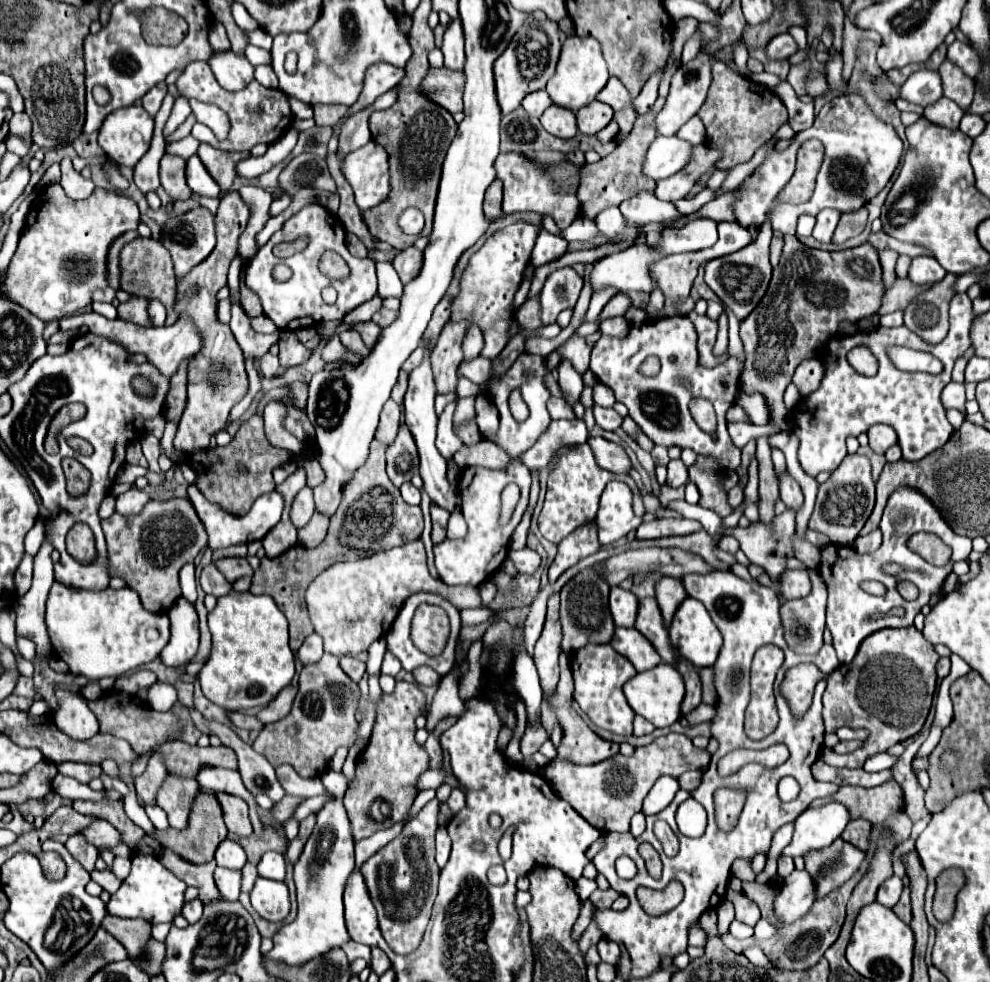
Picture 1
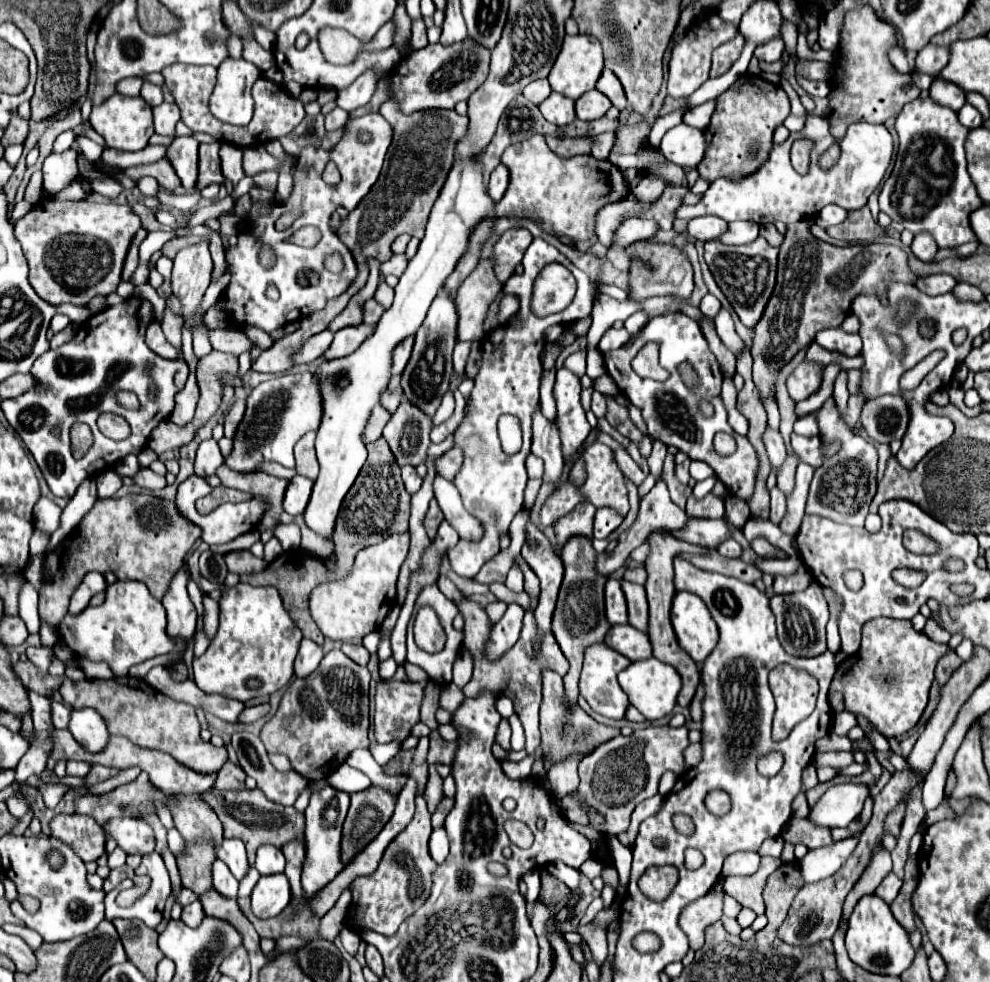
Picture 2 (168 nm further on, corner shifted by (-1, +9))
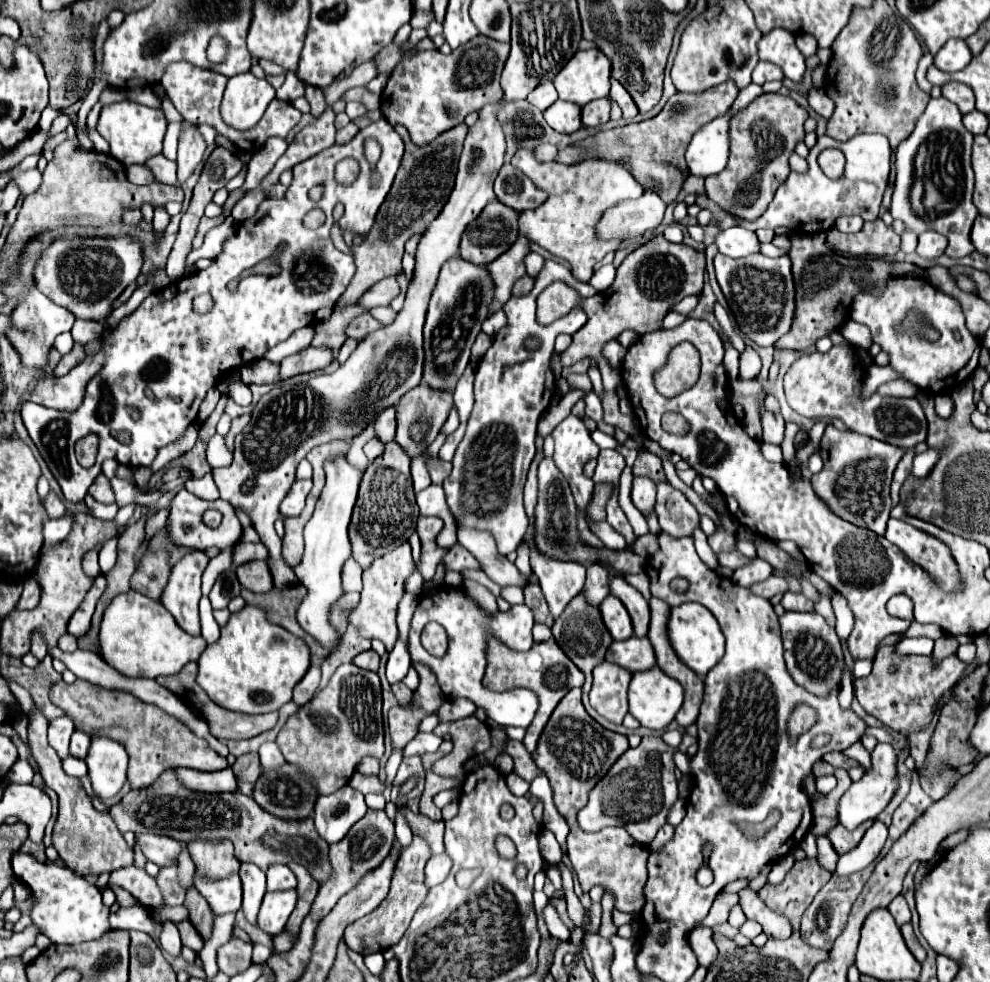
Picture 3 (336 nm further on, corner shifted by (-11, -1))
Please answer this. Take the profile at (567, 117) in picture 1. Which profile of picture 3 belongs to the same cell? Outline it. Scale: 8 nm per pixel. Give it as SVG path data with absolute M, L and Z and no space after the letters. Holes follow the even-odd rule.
M560 99L544 111L544 119L558 133L574 133L582 127L580 107L568 101L560 101Z

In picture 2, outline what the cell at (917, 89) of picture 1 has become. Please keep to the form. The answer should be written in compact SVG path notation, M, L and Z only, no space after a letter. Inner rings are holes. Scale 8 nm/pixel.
M926 45L918 57L916 57L916 71L926 73L932 79L940 77L940 71L948 63L948 47L936 47L936 45Z

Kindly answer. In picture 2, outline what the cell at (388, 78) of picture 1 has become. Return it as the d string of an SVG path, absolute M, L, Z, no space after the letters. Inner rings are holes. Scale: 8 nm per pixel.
M368 69L366 73L362 73L358 77L358 81L354 81L350 85L350 89L344 89L342 93L338 93L336 103L338 103L338 107L342 107L344 111L350 113L350 111L366 105L372 99L372 95L376 93L376 89L378 89L378 71Z

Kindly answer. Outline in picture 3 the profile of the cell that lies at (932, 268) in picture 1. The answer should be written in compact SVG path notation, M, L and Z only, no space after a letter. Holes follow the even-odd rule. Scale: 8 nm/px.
M924 231L920 233L918 237L918 249L916 253L920 257L926 257L926 259L938 259L946 249L946 239L944 235L936 233L936 231Z

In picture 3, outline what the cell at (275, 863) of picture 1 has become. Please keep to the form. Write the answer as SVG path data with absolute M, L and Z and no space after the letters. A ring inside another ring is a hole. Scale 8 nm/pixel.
M272 865L268 871L268 891L296 889L296 877L286 865Z

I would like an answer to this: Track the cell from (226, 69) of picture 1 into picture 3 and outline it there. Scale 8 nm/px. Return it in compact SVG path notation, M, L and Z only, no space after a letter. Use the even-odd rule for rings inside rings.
M250 71L240 73L228 79L224 101L222 101L222 119L240 131L254 127L264 115L268 103L274 99L276 91L266 79L254 77Z

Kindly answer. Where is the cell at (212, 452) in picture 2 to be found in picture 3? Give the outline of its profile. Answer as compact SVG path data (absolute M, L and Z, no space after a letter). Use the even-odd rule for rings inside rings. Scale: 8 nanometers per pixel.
M206 473L202 479L188 479L184 483L184 487L200 499L216 499L218 497L218 489L216 489L210 473Z

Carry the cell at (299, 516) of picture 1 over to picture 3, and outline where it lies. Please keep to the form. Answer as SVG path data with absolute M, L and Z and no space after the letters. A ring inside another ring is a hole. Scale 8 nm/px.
M296 479L290 487L290 491L286 493L286 497L282 499L280 503L280 513L284 517L296 517L302 513L304 509L304 501L306 501L306 495L310 493L310 487L312 487L312 481L300 481Z

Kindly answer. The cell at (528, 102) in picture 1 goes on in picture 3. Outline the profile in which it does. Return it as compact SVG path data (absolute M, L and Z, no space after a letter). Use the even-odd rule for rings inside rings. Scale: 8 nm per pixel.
M552 81L540 83L540 85L538 85L536 89L532 89L532 93L528 95L528 101L530 101L534 107L538 107L540 111L546 111L546 107L550 107L556 99L558 99L558 95L556 95L556 89L554 89Z

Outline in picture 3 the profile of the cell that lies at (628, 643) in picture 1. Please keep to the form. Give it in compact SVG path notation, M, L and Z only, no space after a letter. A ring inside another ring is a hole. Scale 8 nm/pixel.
M630 637L626 641L614 641L606 651L606 661L624 667L630 673L646 671L656 665L656 657L648 637Z

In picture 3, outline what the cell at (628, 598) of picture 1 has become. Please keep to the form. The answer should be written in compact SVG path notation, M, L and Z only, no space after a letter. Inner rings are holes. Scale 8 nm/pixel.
M608 595L600 603L600 615L602 615L602 621L604 621L604 625L610 631L614 641L624 641L624 639L634 635L634 627L632 627L630 615L628 615L626 607L616 597Z

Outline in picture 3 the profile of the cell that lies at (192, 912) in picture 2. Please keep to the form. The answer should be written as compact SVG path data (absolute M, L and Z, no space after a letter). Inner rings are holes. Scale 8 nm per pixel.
M182 921L178 923L178 931L180 931L180 939L182 939L182 945L190 947L192 951L200 951L204 947L204 941L200 939L200 935L196 935L196 929L188 923L188 921Z

